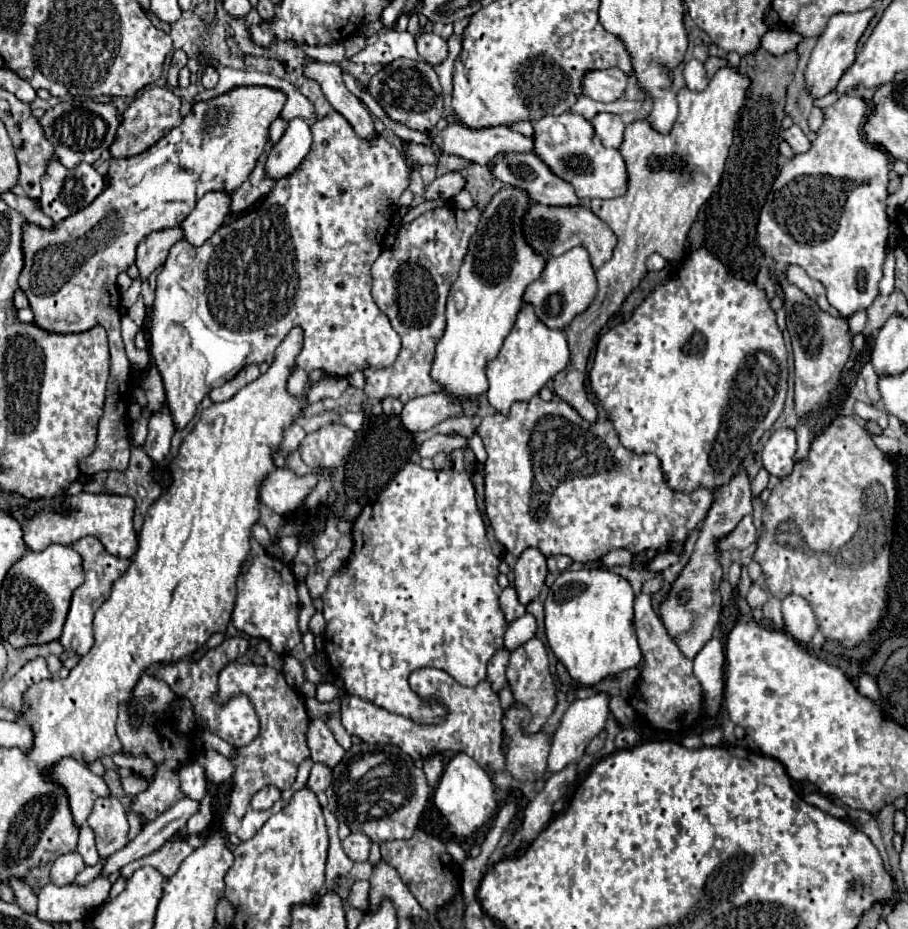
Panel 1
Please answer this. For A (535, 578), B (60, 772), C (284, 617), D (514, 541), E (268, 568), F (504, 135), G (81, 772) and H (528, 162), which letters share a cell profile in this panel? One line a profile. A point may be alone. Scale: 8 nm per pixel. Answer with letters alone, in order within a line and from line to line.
A
B G
C E
D
F
H

